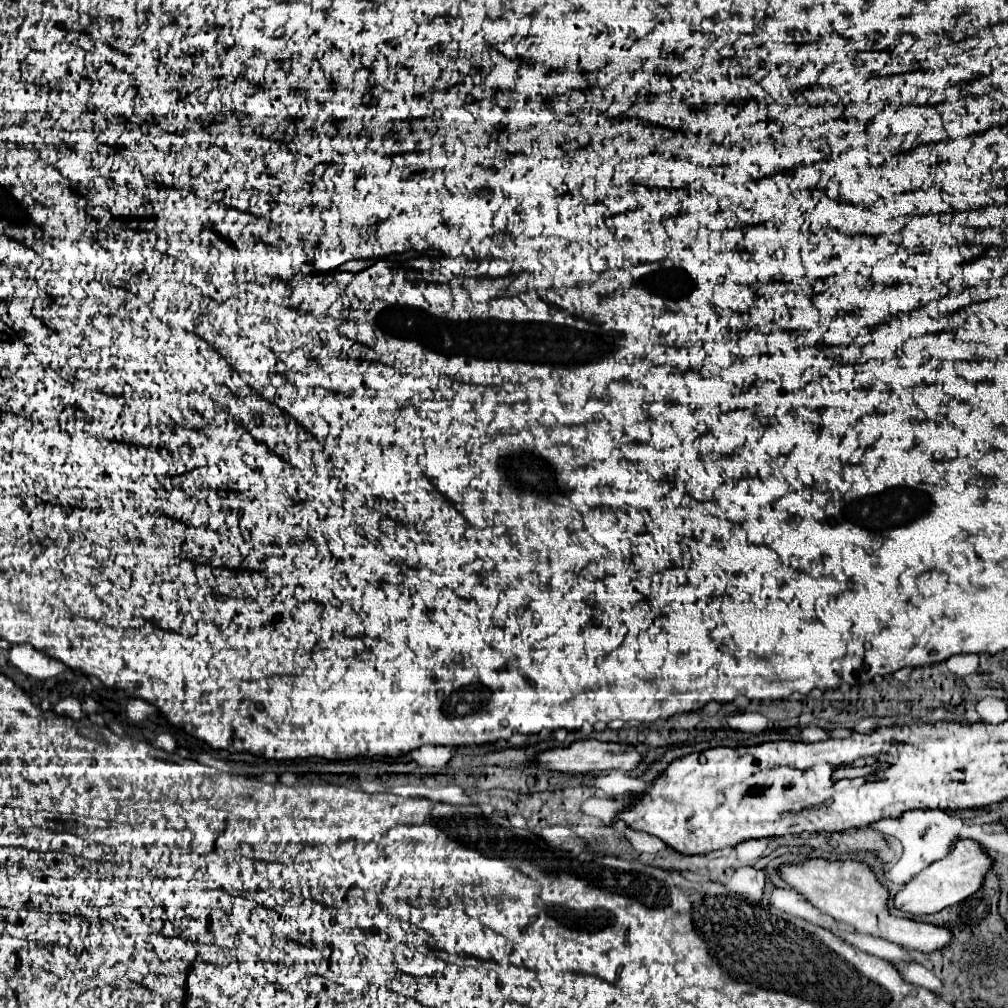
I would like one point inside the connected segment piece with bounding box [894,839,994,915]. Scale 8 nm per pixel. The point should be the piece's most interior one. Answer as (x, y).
(962, 872)

